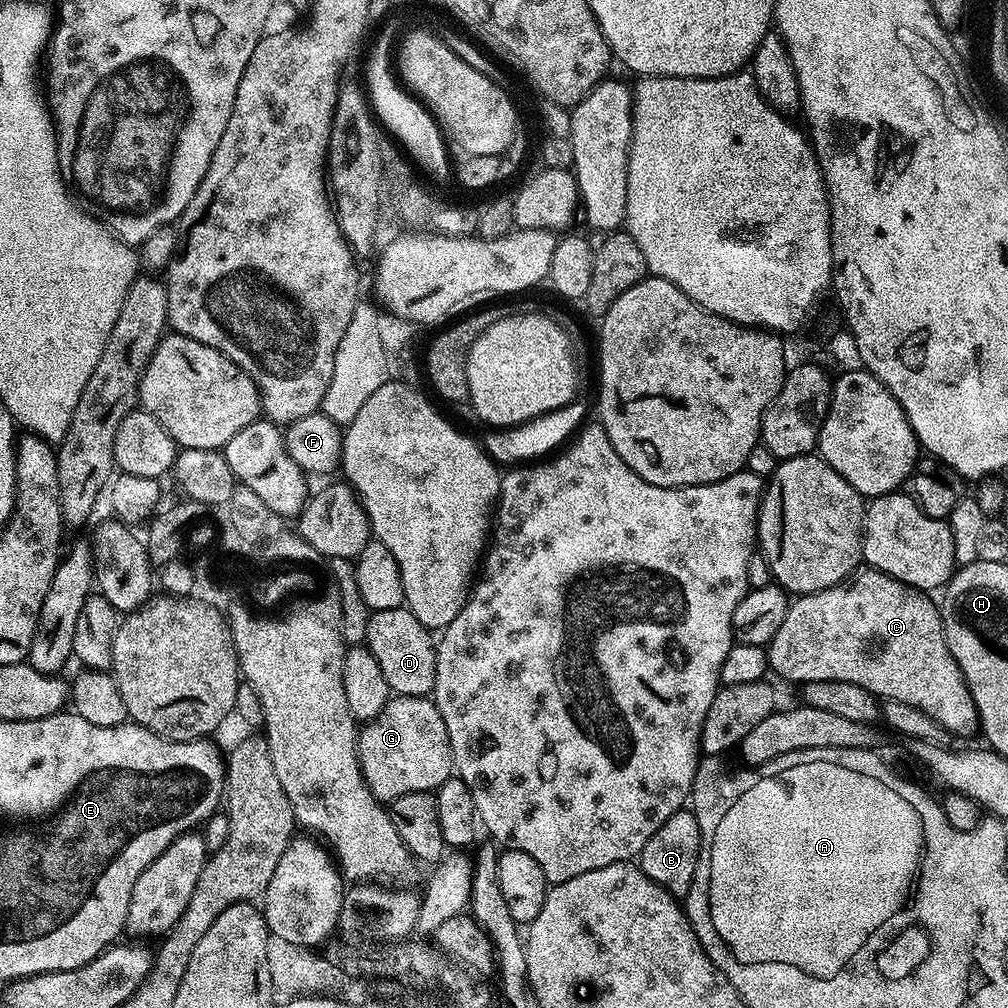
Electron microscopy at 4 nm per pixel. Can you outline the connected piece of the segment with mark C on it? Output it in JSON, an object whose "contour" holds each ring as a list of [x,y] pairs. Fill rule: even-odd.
{"contour":[[[858,566],[844,583],[809,596],[796,596],[789,603],[778,634],[766,645],[768,667],[784,680],[797,680],[800,686],[815,680],[850,682],[877,698],[918,706],[918,710],[934,718],[953,737],[975,733],[980,726],[980,715],[962,670],[944,641],[944,623],[937,601],[928,596],[931,595],[927,591],[911,588],[877,568]]]}

